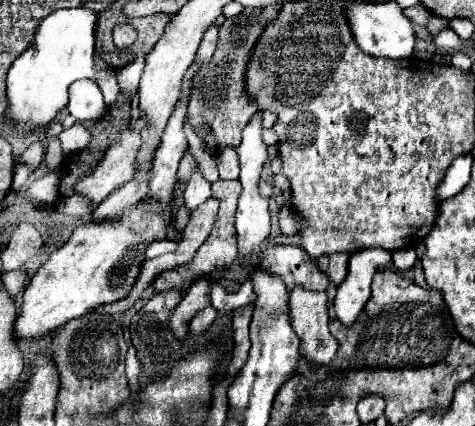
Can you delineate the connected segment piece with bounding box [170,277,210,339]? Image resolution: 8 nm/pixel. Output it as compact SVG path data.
M198 279L192 283L192 287L184 293L182 301L178 303L178 307L172 311L172 333L176 335L176 339L184 339L188 333L188 325L194 319L196 313L204 311L210 305L210 293L208 293L208 279Z

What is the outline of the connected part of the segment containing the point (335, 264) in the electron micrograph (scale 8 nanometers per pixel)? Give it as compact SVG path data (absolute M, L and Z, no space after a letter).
M332 253L332 255L324 255L318 259L318 267L328 273L328 279L334 285L340 285L348 273L348 253Z

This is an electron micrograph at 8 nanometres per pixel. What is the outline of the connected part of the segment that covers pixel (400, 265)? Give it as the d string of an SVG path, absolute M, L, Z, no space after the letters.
M408 247L408 249L396 249L392 253L392 261L396 265L398 271L408 271L414 267L418 255L416 255L416 249L414 247Z

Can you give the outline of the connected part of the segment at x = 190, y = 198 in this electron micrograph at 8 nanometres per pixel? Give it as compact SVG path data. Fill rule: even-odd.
M196 171L184 189L184 207L192 213L208 197L210 197L210 183L204 179L200 171Z

